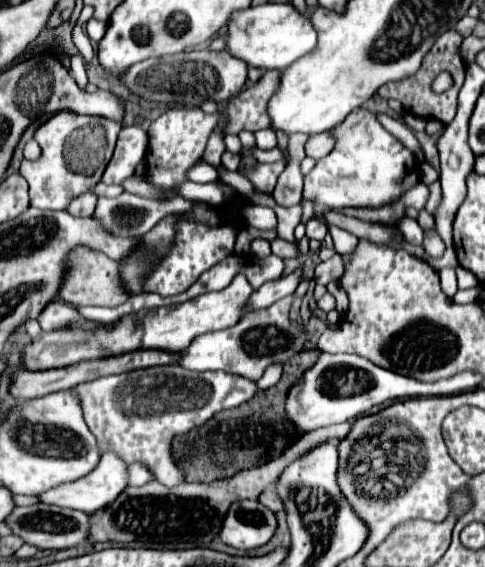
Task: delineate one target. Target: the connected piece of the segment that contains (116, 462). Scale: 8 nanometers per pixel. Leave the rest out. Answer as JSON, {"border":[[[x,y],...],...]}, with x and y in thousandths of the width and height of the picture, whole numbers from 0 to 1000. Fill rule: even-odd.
{"border":[[[216,795],[204,820],[171,845],[159,845],[151,852],[134,852],[122,855],[105,866],[85,869],[85,884],[105,887],[105,891],[122,891],[122,894],[142,894],[142,898],[163,898],[163,901],[179,901],[179,905],[196,905],[212,894],[221,894],[225,887],[233,887],[233,880],[241,880],[241,873],[249,873],[249,866],[266,855],[262,848],[262,817],[233,802],[233,795]]]}

